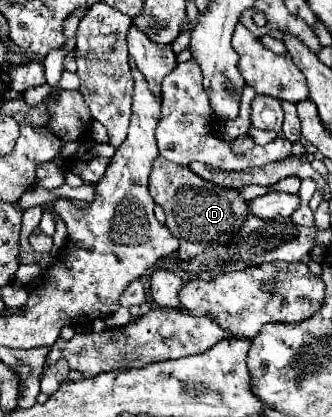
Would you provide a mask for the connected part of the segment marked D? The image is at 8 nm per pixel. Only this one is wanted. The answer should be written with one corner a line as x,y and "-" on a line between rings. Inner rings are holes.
158,156
152,166
150,194
154,202
160,204
166,212
166,226
180,242
178,256
182,260
194,258
206,250
212,250
214,246
228,244
250,216
250,204
236,188
222,188
206,182
188,166
176,166
162,156

